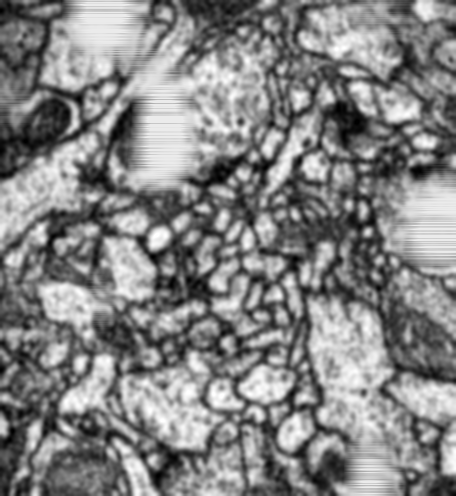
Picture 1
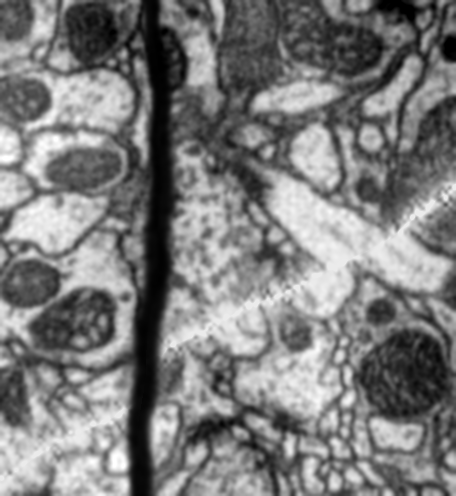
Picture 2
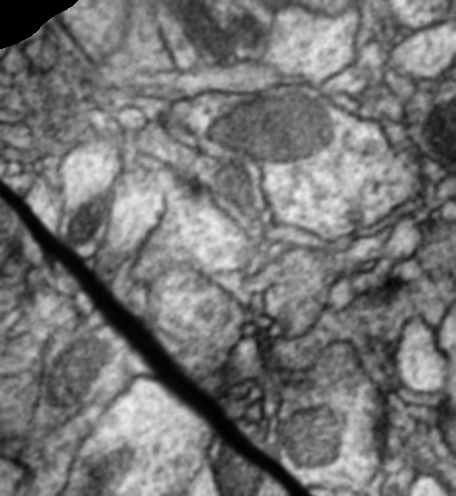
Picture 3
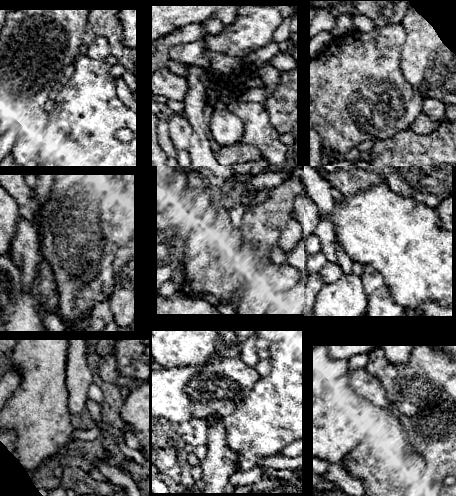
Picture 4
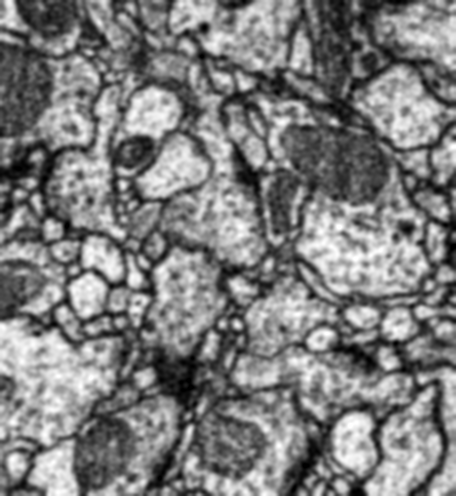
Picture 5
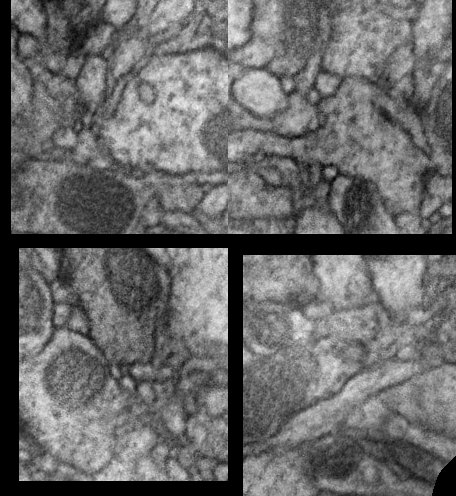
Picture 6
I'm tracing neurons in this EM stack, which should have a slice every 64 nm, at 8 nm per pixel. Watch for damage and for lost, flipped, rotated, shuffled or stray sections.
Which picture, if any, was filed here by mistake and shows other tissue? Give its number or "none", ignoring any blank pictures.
2

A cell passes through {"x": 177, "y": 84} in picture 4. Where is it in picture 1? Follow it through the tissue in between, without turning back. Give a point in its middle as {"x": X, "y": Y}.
{"x": 299, "y": 94}

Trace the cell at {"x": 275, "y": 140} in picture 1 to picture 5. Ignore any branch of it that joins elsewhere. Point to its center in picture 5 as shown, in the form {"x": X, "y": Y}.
{"x": 364, "y": 316}

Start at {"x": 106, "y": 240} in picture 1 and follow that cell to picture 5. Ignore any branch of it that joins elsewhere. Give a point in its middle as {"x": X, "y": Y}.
{"x": 181, "y": 166}

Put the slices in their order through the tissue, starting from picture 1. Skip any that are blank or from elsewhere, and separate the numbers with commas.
1, 4, 6, 3, 5

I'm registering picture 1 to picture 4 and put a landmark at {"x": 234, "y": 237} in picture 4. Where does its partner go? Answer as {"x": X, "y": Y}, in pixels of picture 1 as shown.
{"x": 231, "y": 262}

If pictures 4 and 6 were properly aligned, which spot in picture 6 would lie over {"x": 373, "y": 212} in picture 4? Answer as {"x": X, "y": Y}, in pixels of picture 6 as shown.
{"x": 191, "y": 334}

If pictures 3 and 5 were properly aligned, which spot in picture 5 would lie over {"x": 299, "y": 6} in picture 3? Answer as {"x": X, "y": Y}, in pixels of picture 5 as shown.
{"x": 419, "y": 71}

